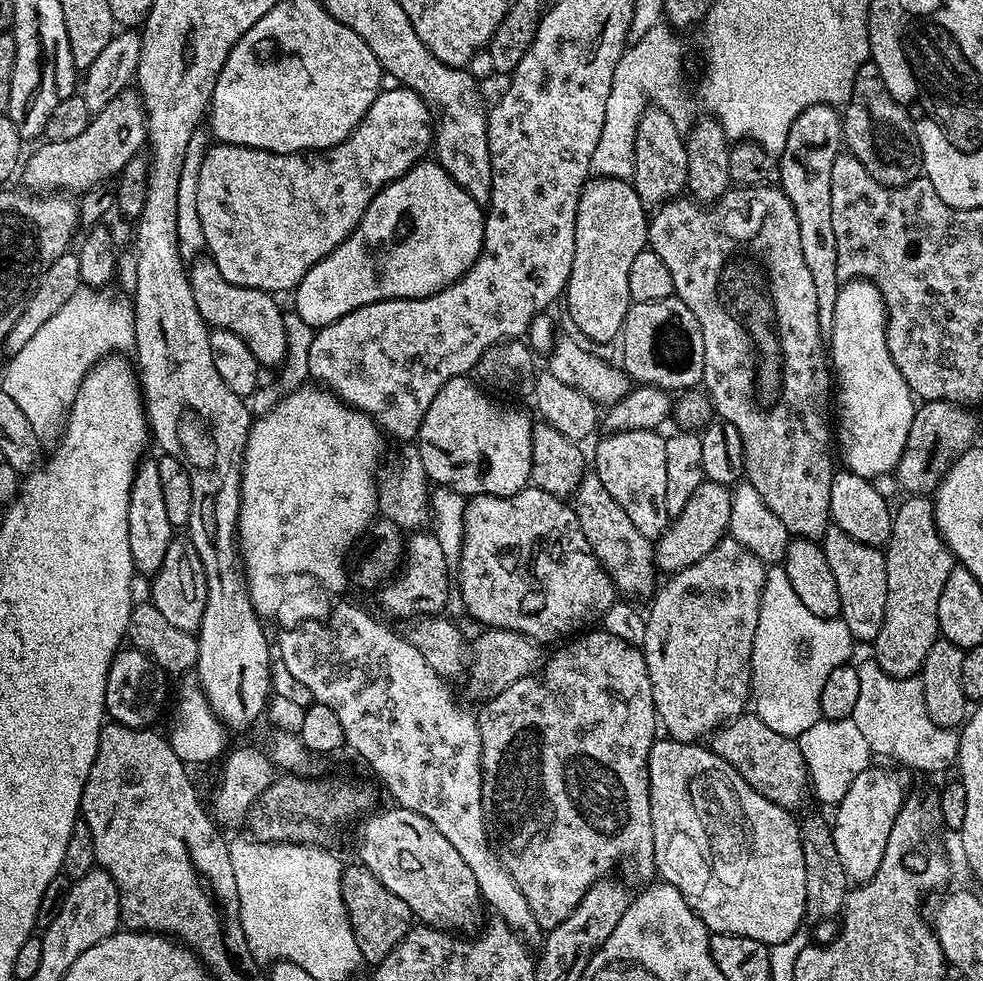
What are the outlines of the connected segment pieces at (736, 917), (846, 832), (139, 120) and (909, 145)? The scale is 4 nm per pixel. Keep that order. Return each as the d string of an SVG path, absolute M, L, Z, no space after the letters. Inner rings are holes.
M657 738L652 744L652 749L648 755L648 793L650 794L650 818L652 819L652 837L654 838L654 858L652 863L655 871L660 872L659 879L666 884L673 884L679 892L684 895L686 902L695 910L697 916L702 918L702 922L707 926L709 933L715 934L738 934L746 938L754 938L758 942L766 945L781 944L797 935L801 931L800 923L806 920L804 907L806 906L806 858L802 852L802 842L800 841L800 825L797 817L789 809L778 806L770 802L730 762L726 762L718 754L712 752L711 747L697 742L687 744L678 742L671 738Z
M869 766L850 782L850 790L846 790L846 798L835 805L836 820L832 824L834 846L838 850L838 858L842 861L842 870L846 870L849 881L863 882L878 874L878 865L882 863L882 854L886 850L886 838L890 838L890 829L894 827L894 818L898 818L898 810L904 805L905 789L900 789L900 780L892 772L884 768Z
M125 90L119 92L117 96L114 97L106 107L101 110L101 112L95 113L89 119L88 125L86 126L86 130L82 132L82 134L78 135L78 138L66 138L66 142L44 142L41 143L41 148L36 148L33 150L32 153L27 153L26 159L23 161L22 164L22 176L24 172L24 184L23 187L25 189L31 190L33 193L36 194L52 194L55 193L57 190L67 190L69 193L72 194L79 194L81 192L86 191L90 186L94 186L95 184L102 184L112 179L119 177L120 173L124 171L124 167L129 164L132 160L137 159L138 153L136 152L139 148L143 149L145 147L146 141L148 138L148 120L144 117L144 98L140 95L139 91L136 90Z
M864 64L858 74L854 74L854 90L850 90L850 98L843 105L842 123L847 151L858 158L858 162L870 170L870 178L882 182L882 186L901 188L922 175L924 163L916 137L916 125L894 94L886 90L886 82L882 82L882 74L878 74L876 64Z

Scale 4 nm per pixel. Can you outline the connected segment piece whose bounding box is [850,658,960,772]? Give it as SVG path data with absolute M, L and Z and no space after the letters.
M868 658L865 664L858 667L858 703L854 706L851 720L858 726L858 731L866 738L873 757L889 756L902 764L909 764L920 772L944 772L957 763L960 755L960 737L951 728L943 728L926 714L926 698L922 694L922 682L916 676L894 678L878 666L875 659Z

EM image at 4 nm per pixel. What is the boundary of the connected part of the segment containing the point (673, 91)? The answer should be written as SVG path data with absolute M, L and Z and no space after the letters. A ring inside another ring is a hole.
M657 26L638 42L625 47L614 70L614 82L606 102L606 122L602 122L602 138L598 138L598 146L594 146L594 158L590 158L590 173L593 177L609 176L631 181L634 174L636 127L641 114L649 105L664 109L677 122L683 121L683 116L688 112L688 100L680 89L684 48L675 34L671 27Z

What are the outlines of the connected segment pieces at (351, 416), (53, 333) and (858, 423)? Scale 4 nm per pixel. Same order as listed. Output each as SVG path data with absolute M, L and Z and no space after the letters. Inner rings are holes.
M305 386L288 395L281 395L280 401L265 416L257 415L248 432L248 445L244 447L244 466L240 470L240 522L238 536L241 541L248 540L248 549L242 552L242 571L248 582L248 593L254 610L261 618L272 616L284 604L288 596L288 579L297 580L296 588L308 592L312 584L320 588L333 588L340 592L350 584L350 572L346 561L354 545L371 529L378 516L378 471L376 459L380 456L380 436L382 429L369 413L361 412L344 403L335 393L323 386Z
M81 286L66 301L66 306L54 314L34 333L34 338L22 346L22 350L11 353L8 369L4 372L2 388L18 404L30 426L40 438L59 437L69 408L86 378L86 374L99 360L109 354L128 354L136 347L136 331L132 316L132 301L127 295L115 296L112 290L85 288Z
M850 280L841 287L838 298L834 302L834 322L830 333L830 368L834 373L834 400L840 403L840 432L838 428L838 452L844 455L843 467L847 471L866 476L869 478L877 478L876 476L884 476L895 473L898 462L902 458L902 454L906 450L906 440L910 434L910 426L916 417L917 401L914 399L910 386L906 382L906 378L902 378L902 374L894 364L894 359L890 356L890 349L887 345L887 310L884 307L884 298L878 290L878 286L872 284L868 280Z

